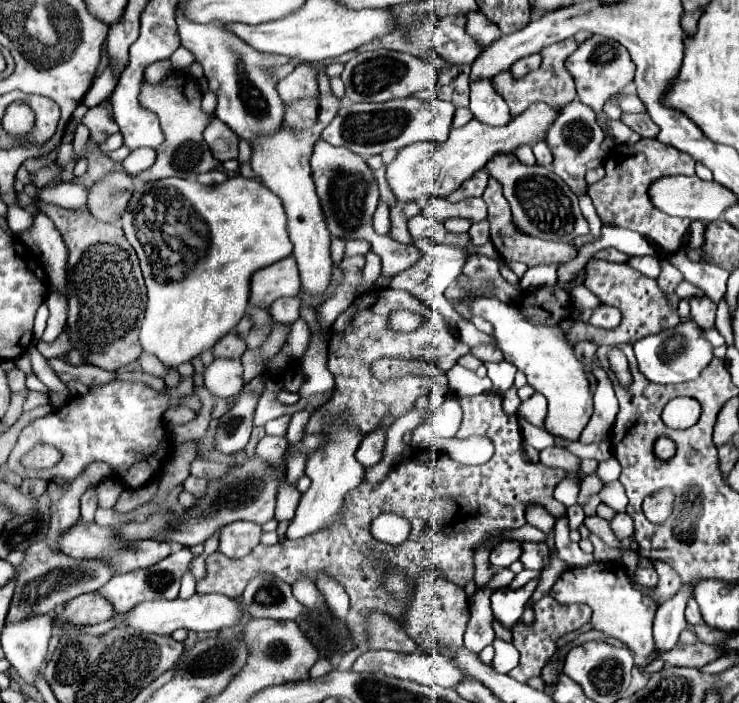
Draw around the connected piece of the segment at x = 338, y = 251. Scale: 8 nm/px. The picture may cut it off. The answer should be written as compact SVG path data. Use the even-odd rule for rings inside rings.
M333 238L331 241L331 256L333 256L333 262L335 264L341 264L343 256L345 256L345 244L346 241L342 238Z

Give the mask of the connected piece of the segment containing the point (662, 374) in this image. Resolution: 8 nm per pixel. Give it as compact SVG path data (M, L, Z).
M693 320L687 324L679 324L675 328L669 328L657 336L641 338L639 342L635 342L633 352L639 364L639 372L647 380L657 384L679 384L679 382L693 380L713 358L711 344L701 336L701 330Z

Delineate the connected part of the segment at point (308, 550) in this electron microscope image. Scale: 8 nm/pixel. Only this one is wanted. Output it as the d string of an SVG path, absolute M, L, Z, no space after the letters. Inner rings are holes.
M487 392L465 396L461 406L463 422L457 438L467 438L473 434L487 436L495 446L495 454L489 462L481 466L463 466L445 454L421 450L419 454L413 454L395 466L391 476L387 476L381 484L359 484L359 488L347 496L347 516L343 516L339 524L323 528L323 532L313 532L303 540L283 540L269 548L259 544L249 556L241 560L231 560L221 552L213 552L207 558L207 576L197 584L197 592L219 592L229 598L239 598L247 582L261 570L279 576L287 584L293 584L301 574L307 574L311 580L315 580L319 572L327 572L343 584L351 598L347 626L359 646L363 646L367 644L363 618L367 610L381 610L393 616L397 622L403 620L405 610L403 604L399 604L393 596L387 596L387 592L381 588L379 574L369 568L371 558L379 558L381 562L401 568L411 584L417 582L423 568L439 566L451 582L463 588L469 580L473 580L475 548L487 542L497 530L521 528L527 522L527 504L537 502L553 516L565 514L565 506L553 498L553 490L559 480L567 478L567 472L549 466L529 466L521 458L523 436L517 416L503 412L499 394ZM381 512L393 512L411 522L413 530L399 546L379 542L371 536L371 520Z

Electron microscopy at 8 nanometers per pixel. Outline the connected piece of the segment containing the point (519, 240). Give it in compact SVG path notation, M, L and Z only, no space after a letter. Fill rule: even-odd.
M489 178L489 186L483 194L483 200L489 208L489 230L491 230L491 242L497 248L497 252L501 254L503 262L523 262L527 266L539 266L539 264L551 264L551 262L569 262L569 258L573 258L577 254L575 248L571 248L569 244L563 242L547 242L541 238L533 238L533 236L523 236L521 232L515 230L515 224L511 220L511 210L509 204L501 192L501 184L495 182L493 178Z

